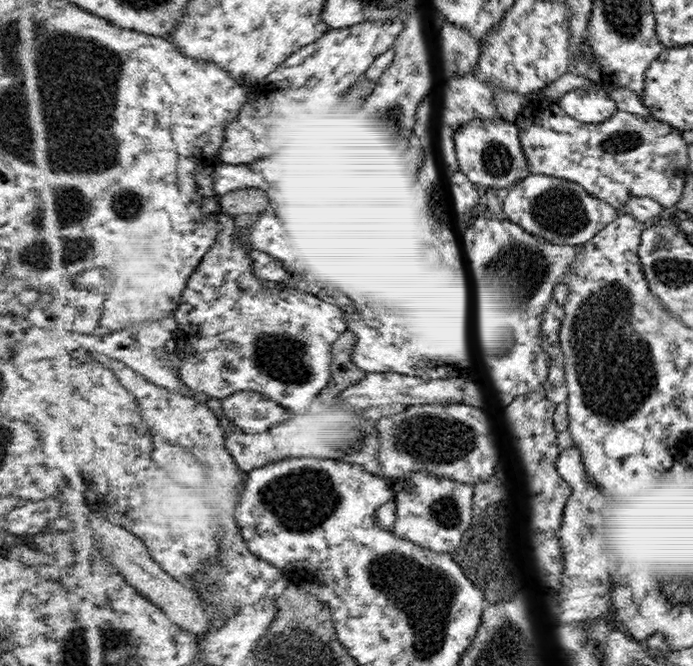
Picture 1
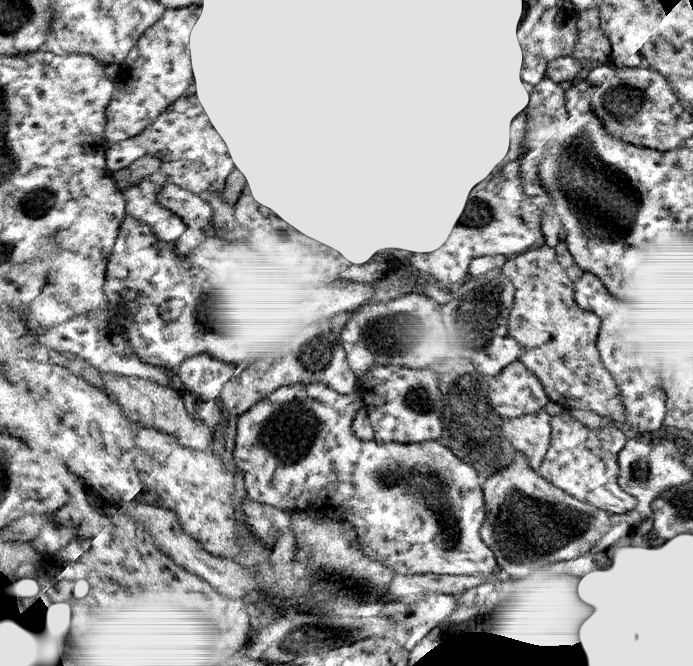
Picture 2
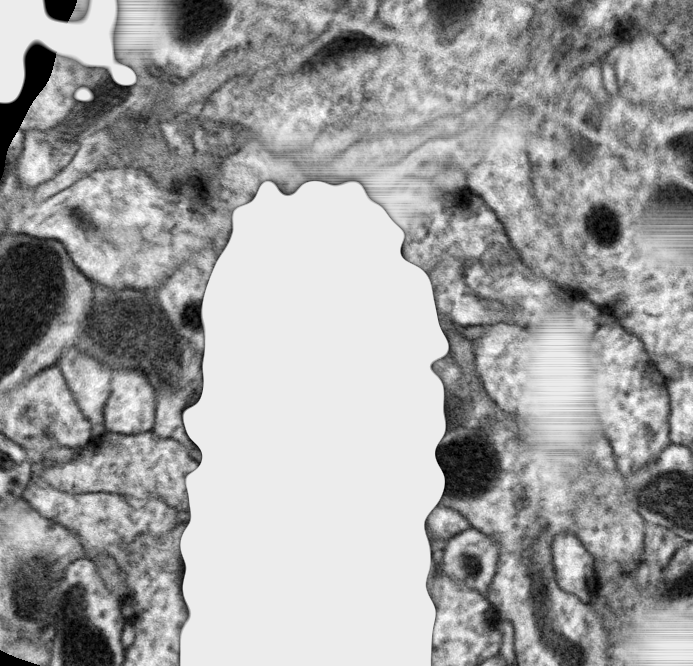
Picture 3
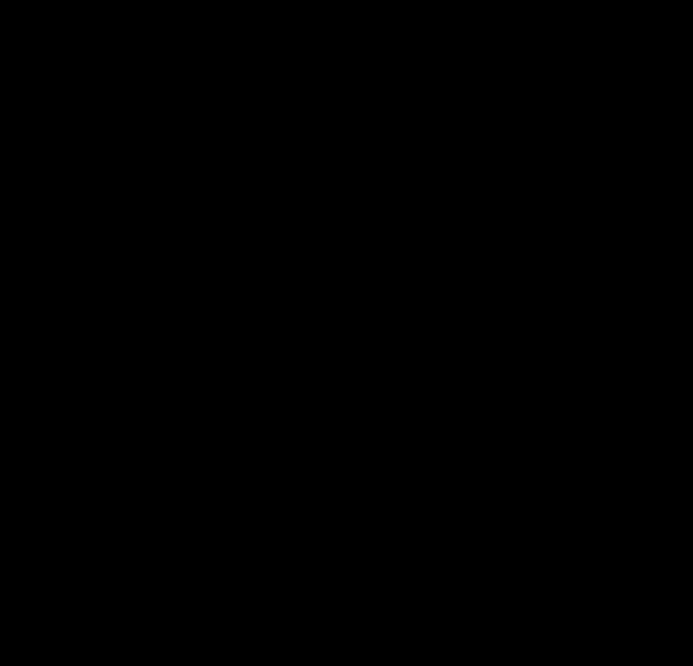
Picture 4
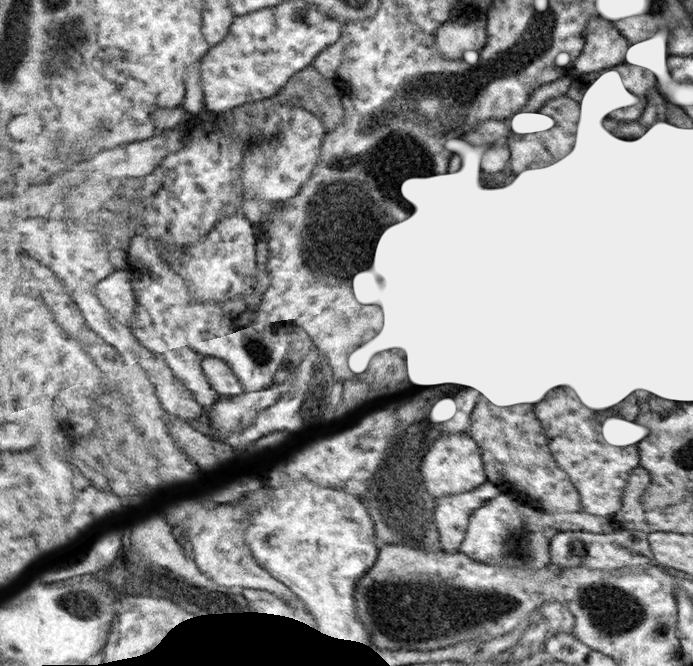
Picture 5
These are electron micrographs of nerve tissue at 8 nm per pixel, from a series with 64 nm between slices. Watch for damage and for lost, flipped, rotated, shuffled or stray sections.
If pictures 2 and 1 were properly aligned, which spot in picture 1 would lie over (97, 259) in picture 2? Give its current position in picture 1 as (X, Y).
(174, 279)

